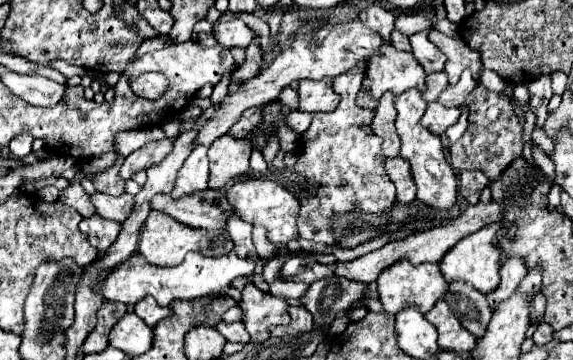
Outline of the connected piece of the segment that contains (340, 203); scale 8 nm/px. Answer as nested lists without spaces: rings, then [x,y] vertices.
[[[357,66],[357,70],[347,70],[333,78],[333,90],[341,94],[341,102],[333,112],[321,112],[313,116],[309,130],[301,136],[303,152],[293,166],[303,178],[307,178],[311,198],[301,202],[301,214],[297,220],[299,236],[311,242],[331,246],[335,242],[335,234],[329,218],[335,212],[387,212],[395,202],[395,186],[391,178],[385,174],[385,154],[381,154],[381,138],[377,138],[371,130],[373,110],[359,108],[355,98],[361,90],[361,82],[365,78],[365,66]]]

